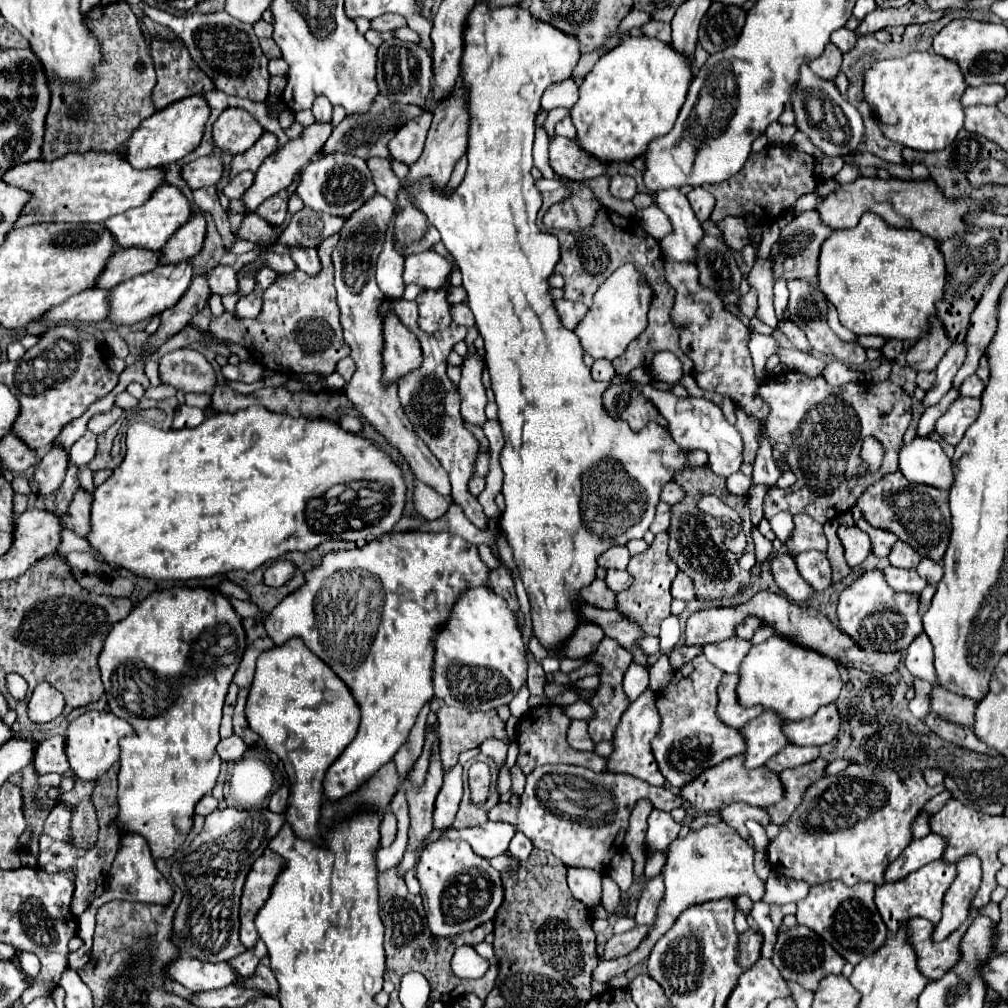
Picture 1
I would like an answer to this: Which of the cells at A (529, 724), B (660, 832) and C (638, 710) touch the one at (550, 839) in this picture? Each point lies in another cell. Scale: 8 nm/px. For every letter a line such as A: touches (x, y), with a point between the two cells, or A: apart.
A: touches (566, 764)
B: touches (662, 809)
C: touches (635, 776)

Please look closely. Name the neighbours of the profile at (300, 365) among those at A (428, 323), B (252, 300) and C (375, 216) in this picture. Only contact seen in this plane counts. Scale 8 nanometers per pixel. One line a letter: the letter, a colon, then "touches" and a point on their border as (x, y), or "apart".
A: apart
B: touches (251, 317)
C: touches (336, 299)

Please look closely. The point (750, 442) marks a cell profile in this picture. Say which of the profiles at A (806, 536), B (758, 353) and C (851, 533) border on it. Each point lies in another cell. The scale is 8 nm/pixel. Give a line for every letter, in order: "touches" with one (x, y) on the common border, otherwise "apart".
A: apart
B: apart
C: apart

